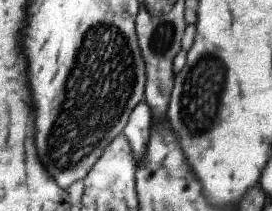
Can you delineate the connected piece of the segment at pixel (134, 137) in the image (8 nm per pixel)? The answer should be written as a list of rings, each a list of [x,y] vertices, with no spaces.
[[[143,100],[141,103],[138,103],[137,107],[134,107],[134,111],[132,111],[123,133],[126,139],[128,139],[130,147],[132,147],[136,165],[140,163],[140,159],[146,153],[146,147],[150,141],[151,128],[152,113],[150,113],[148,103]]]

